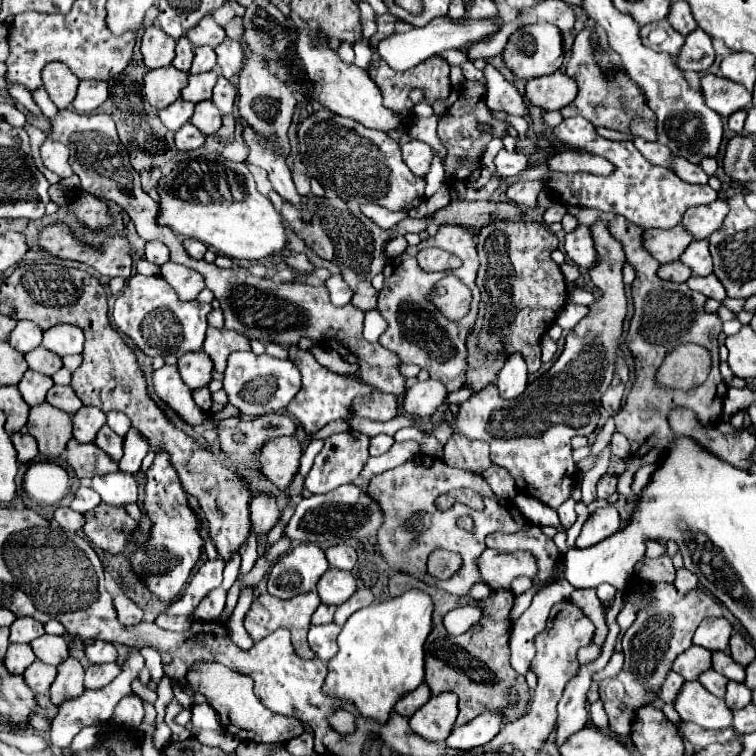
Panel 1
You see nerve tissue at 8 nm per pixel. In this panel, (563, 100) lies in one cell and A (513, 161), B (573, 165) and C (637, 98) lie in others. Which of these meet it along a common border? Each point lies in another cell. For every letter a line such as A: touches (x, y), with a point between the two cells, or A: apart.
A: apart
B: apart
C: touches (576, 90)

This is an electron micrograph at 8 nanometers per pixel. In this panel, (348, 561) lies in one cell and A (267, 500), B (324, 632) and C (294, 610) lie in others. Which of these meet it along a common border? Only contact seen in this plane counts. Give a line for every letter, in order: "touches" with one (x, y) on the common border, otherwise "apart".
A: apart
B: apart
C: apart

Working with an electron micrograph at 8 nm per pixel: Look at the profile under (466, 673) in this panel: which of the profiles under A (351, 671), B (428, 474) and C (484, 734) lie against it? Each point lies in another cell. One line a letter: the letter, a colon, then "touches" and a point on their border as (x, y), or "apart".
A: touches (431, 619)
B: touches (424, 582)
C: touches (496, 712)

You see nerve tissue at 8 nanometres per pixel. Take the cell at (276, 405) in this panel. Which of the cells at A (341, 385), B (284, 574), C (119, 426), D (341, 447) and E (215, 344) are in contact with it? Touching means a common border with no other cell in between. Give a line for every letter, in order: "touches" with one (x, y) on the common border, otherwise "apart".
A: touches (301, 382)
B: apart
C: apart
D: apart
E: touches (229, 356)

